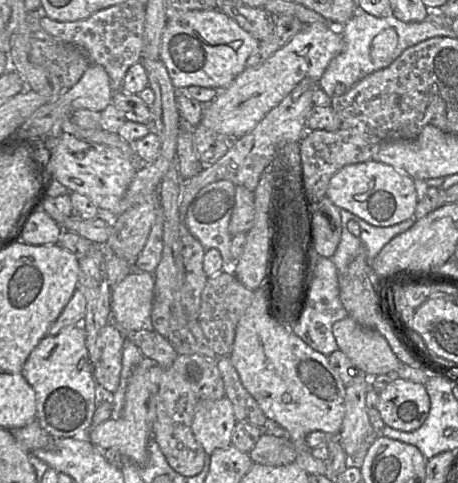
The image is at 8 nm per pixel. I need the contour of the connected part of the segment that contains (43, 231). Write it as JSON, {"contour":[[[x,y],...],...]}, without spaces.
{"contour":[[[41,209],[29,218],[21,240],[29,245],[59,244],[63,231],[62,227]]]}

